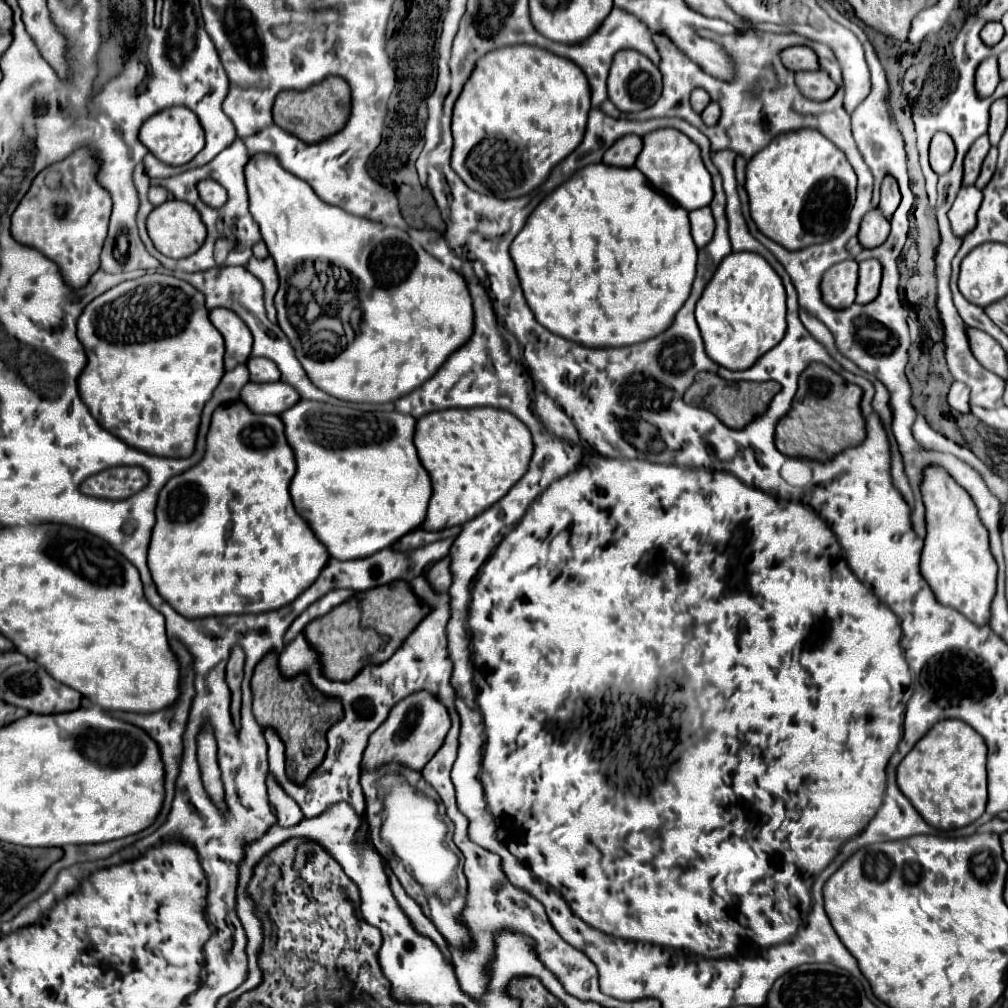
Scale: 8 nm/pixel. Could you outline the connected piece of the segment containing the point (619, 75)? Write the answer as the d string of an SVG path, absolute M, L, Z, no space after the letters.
M622 49L614 55L608 75L608 97L620 111L642 111L654 105L660 93L662 93L662 73L650 59L646 59L642 53L634 49Z

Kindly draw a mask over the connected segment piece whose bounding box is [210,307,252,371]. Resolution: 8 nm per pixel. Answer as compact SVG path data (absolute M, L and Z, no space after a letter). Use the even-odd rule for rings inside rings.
M216 307L214 311L210 311L210 321L226 339L226 371L232 371L240 363L246 363L252 351L252 333L248 325L234 311L224 307Z

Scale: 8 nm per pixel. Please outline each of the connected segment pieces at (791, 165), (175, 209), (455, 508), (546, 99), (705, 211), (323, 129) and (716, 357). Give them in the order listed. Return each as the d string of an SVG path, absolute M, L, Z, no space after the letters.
M798 129L774 137L746 165L750 217L758 229L796 251L840 235L856 199L856 173L846 155L816 129Z
M172 199L172 201L166 201L164 205L156 207L150 215L148 215L148 235L152 239L152 243L156 245L156 249L166 255L166 257L172 257L172 259L182 259L182 257L188 257L192 253L196 253L204 239L206 239L206 227L200 219L200 213L186 201L178 201L178 199Z
M496 407L432 411L430 415L418 419L414 445L418 449L422 465L432 477L432 489L434 489L426 521L422 523L422 529L426 531L440 531L452 525L462 525L480 515L482 511L486 511L498 499L502 499L510 491L510 487L526 473L534 449L530 429L510 411Z
M534 45L500 47L480 57L454 103L452 169L474 191L500 199L530 193L582 141L590 111L586 75L570 59Z
M700 207L690 213L690 231L698 249L702 249L702 245L706 245L712 239L714 217L710 213L710 207Z
M326 77L324 81L308 87L306 91L282 91L276 95L272 107L274 123L306 143L318 143L338 133L350 115L348 111L350 111L350 87L342 77Z
M736 251L726 255L696 303L696 323L712 361L732 371L748 369L758 357L778 345L786 333L782 279L758 253Z

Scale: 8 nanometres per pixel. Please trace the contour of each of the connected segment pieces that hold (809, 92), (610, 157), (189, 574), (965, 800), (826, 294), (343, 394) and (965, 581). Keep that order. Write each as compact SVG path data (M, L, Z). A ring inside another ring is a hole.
M822 69L818 73L798 73L796 85L800 93L812 101L828 101L838 91L838 85Z
M624 135L604 153L602 161L612 167L632 167L640 151L642 151L642 139L638 135Z
M242 401L224 403L214 411L210 431L208 431L208 437L206 437L206 455L204 455L204 459L198 465L194 465L192 469L172 477L164 485L164 489L160 491L160 499L158 499L158 507L156 507L156 525L154 525L152 543L150 543L150 549L148 549L148 567L150 567L152 579L158 587L158 593L178 613L184 613L184 617L196 619L196 617L204 617L204 615L210 617L210 615L240 615L240 613L274 611L278 607L284 607L284 605L292 603L304 589L308 589L316 581L316 577L320 575L320 569L326 565L330 555L328 555L326 547L320 543L320 539L314 535L310 525L292 507L288 485L290 485L294 473L296 473L294 451L286 441L284 423L278 415L252 413Z
M960 719L938 721L900 761L896 783L928 825L954 829L974 823L986 809L986 743Z
M854 259L836 263L824 273L822 297L830 307L844 309L856 299L856 283L858 283L858 263Z
M258 155L248 161L246 185L250 213L260 225L262 239L280 277L280 289L274 297L278 325L290 339L296 359L304 367L308 379L318 389L352 403L396 401L426 383L442 363L470 339L474 331L474 311L464 277L426 253L404 229L350 215L340 207L320 201L306 181L282 169L278 159L270 155ZM318 259L346 269L358 281L358 309L292 309L292 299L298 295L298 291L292 291L296 267L304 265L304 261Z
M928 465L922 471L920 493L926 507L926 539L920 571L942 605L966 615L976 625L986 625L990 601L996 593L996 561L988 547L988 531L982 525L968 491L960 487L944 467Z

